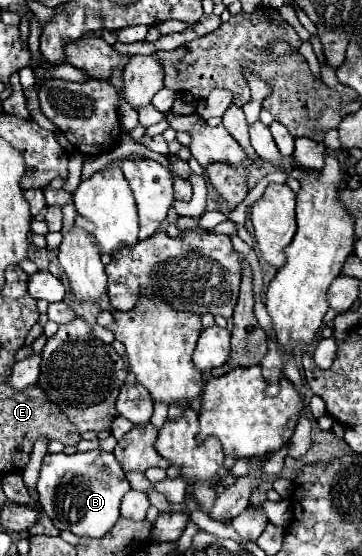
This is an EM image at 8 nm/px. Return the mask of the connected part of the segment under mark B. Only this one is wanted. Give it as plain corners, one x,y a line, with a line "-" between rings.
94,449
74,455
46,453
36,489
42,509
60,531
70,529
78,537
102,537
118,521
120,501
130,491
130,483
112,453

